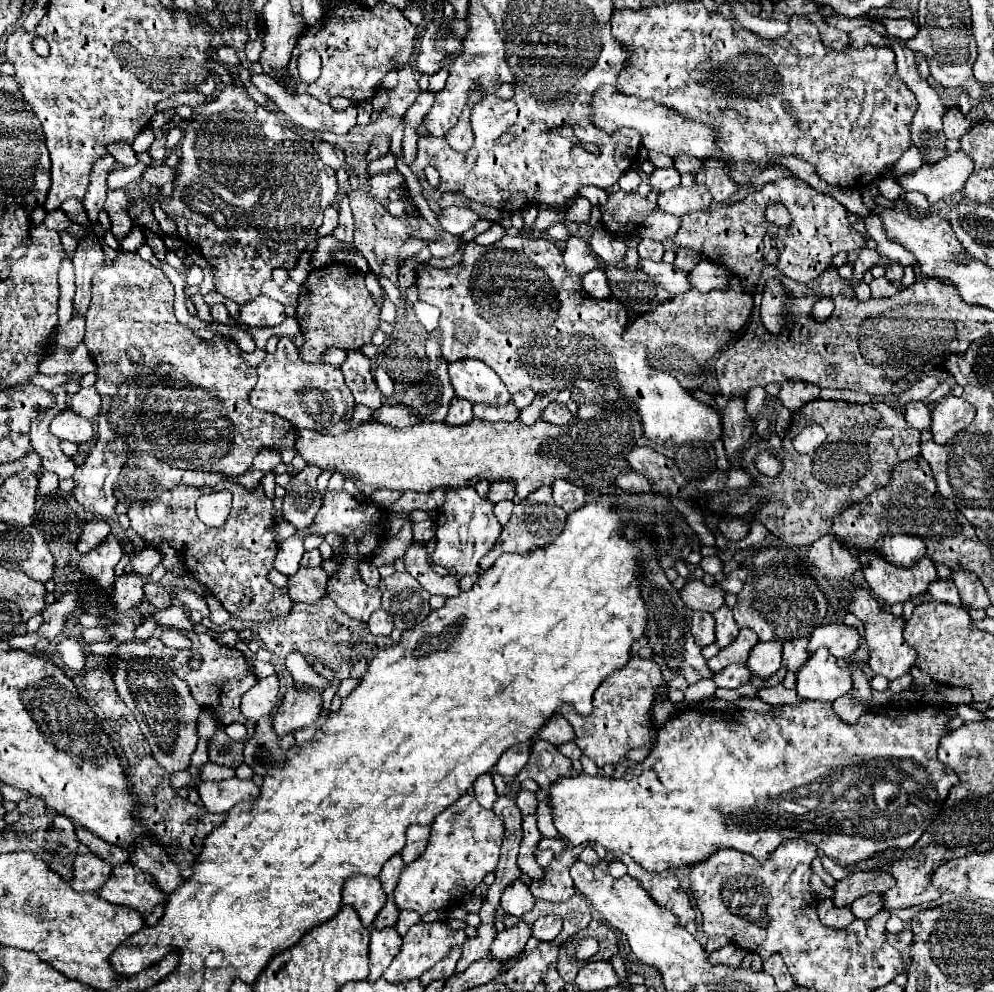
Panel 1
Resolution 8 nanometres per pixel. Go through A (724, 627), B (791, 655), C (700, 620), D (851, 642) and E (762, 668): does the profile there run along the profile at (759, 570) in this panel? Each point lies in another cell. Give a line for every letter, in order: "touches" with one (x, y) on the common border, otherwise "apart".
A: touches (734, 619)
B: touches (796, 638)
C: apart
D: touches (817, 627)
E: touches (771, 639)

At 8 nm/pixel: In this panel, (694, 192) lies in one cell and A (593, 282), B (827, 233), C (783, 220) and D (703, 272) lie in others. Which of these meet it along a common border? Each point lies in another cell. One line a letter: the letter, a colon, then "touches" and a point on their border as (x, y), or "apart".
A: apart
B: touches (697, 210)
C: apart
D: apart

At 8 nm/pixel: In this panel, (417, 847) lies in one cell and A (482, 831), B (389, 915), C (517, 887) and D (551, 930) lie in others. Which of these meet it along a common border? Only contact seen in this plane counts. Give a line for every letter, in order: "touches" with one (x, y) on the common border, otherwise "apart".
A: touches (425, 847)
B: apart
C: apart
D: apart

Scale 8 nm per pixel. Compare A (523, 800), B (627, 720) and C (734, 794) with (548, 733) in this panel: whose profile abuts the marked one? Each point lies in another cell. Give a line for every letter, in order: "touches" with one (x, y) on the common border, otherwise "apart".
A: apart
B: touches (568, 723)
C: apart

